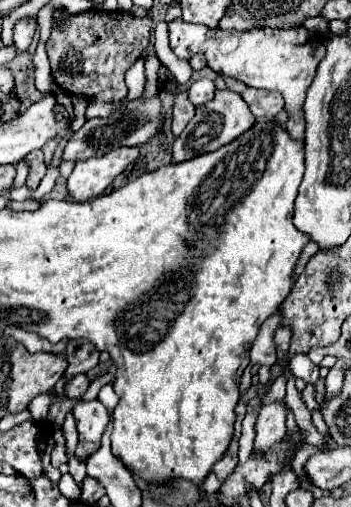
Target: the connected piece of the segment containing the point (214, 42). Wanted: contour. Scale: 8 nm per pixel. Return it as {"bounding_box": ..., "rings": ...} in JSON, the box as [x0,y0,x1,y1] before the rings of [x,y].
{"bounding_box":[169,19,325,141],"rings":[[[175,19],[169,23],[169,43],[171,43],[173,53],[181,59],[191,59],[197,53],[205,53],[209,69],[213,69],[217,75],[233,77],[253,89],[279,91],[285,99],[285,109],[289,113],[287,133],[293,139],[303,141],[305,93],[315,79],[317,65],[325,57],[325,41],[321,35],[311,33],[305,27],[251,29],[245,33],[229,33],[219,27],[209,29],[205,25],[193,25],[193,23],[185,23],[183,19]]]}

